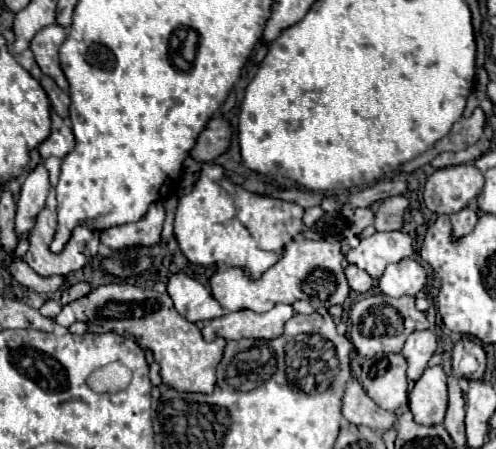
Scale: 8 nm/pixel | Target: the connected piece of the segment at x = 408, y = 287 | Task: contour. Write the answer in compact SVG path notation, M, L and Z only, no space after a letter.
M403 258L401 262L387 266L383 276L379 278L379 290L385 296L417 294L425 286L425 280L425 268L413 258Z

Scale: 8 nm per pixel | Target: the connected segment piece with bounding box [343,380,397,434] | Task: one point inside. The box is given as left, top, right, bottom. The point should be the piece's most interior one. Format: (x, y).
(359, 409)

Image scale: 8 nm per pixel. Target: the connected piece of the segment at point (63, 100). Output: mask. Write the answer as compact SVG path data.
M33 66L31 74L33 74L33 78L37 78L37 80L41 82L41 86L45 88L45 92L47 92L47 96L49 96L49 100L51 100L53 110L55 110L61 118L67 118L67 116L69 116L69 94L63 92L49 76L45 76L37 66Z

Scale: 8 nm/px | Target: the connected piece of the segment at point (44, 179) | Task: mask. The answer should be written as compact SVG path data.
M39 164L23 182L21 196L17 202L15 232L29 232L35 226L37 214L45 208L45 198L49 194L49 176L43 164Z

